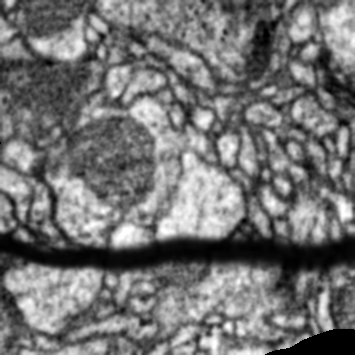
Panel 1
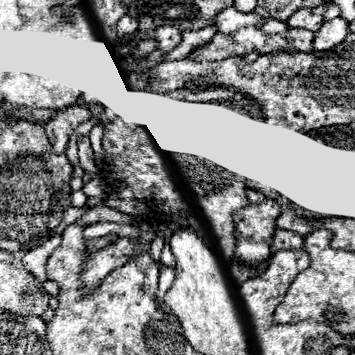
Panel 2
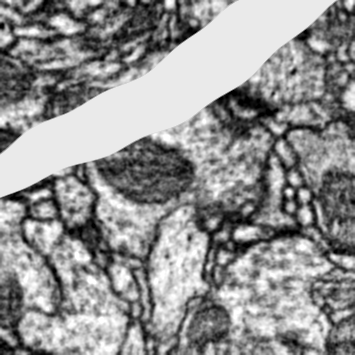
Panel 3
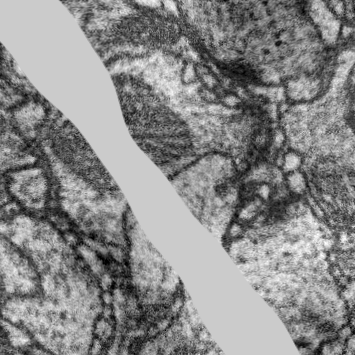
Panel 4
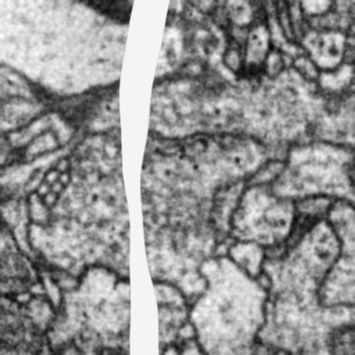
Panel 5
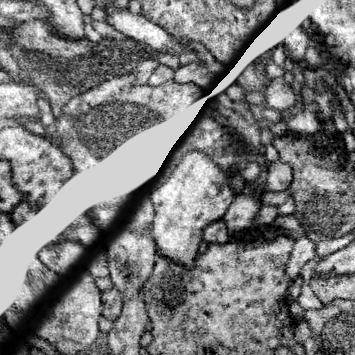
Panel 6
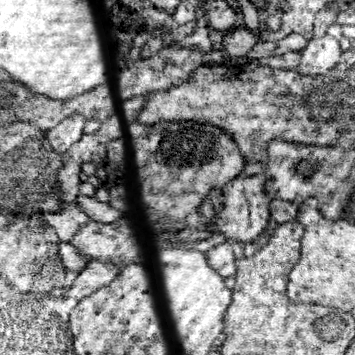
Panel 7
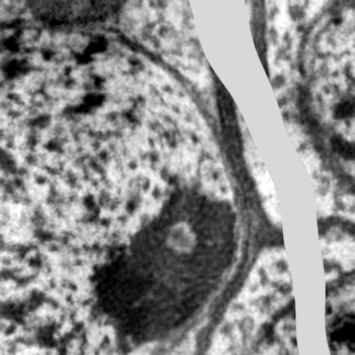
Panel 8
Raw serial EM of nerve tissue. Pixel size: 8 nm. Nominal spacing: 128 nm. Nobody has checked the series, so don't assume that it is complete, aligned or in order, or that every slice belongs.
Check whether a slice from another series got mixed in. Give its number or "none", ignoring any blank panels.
8

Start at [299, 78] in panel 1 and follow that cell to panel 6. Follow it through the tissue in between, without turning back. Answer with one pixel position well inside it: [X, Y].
[296, 41]

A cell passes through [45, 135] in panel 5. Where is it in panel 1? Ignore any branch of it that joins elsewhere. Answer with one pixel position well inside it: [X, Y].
[285, 96]

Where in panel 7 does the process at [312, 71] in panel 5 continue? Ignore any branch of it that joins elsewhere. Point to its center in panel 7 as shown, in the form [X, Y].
[287, 61]

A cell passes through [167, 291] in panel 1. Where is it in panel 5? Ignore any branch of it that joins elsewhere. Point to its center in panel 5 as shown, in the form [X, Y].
[103, 313]

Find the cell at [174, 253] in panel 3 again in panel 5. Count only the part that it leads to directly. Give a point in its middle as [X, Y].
[226, 318]

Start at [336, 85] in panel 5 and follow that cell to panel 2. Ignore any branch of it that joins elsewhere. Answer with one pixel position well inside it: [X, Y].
[334, 31]

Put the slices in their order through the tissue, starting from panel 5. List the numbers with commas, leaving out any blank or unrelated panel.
5, 7, 2, 3, 4, 6, 1

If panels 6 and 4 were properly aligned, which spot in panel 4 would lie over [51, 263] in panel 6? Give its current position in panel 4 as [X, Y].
[2, 233]

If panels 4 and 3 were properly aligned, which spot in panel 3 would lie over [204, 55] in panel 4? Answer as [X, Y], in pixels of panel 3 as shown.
[178, 30]

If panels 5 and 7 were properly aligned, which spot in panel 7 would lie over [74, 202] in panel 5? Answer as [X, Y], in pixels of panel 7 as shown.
[116, 199]

